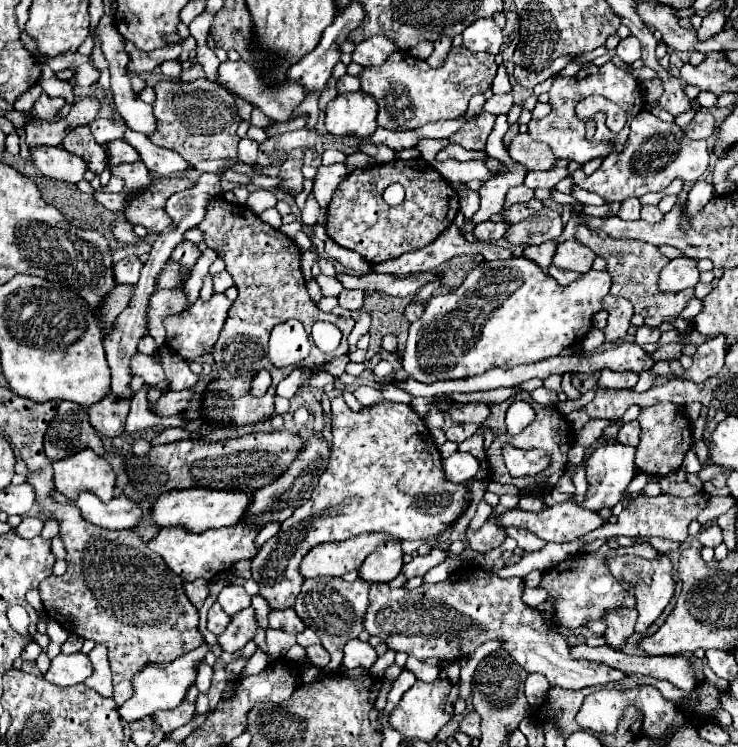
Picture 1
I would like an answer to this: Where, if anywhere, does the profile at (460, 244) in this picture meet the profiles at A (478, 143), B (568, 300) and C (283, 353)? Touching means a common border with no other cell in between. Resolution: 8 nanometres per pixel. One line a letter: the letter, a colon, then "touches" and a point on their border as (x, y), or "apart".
A: apart
B: touches (498, 258)
C: apart

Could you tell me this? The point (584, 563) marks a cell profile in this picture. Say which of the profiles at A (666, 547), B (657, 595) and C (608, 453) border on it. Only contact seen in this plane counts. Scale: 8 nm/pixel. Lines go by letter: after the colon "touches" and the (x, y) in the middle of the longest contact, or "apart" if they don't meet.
A: touches (651, 545)
B: touches (620, 581)
C: apart

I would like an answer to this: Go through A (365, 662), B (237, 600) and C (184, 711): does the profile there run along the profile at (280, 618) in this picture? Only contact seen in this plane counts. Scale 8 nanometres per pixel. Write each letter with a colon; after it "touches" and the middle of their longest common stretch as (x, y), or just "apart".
A: apart
B: apart
C: apart

